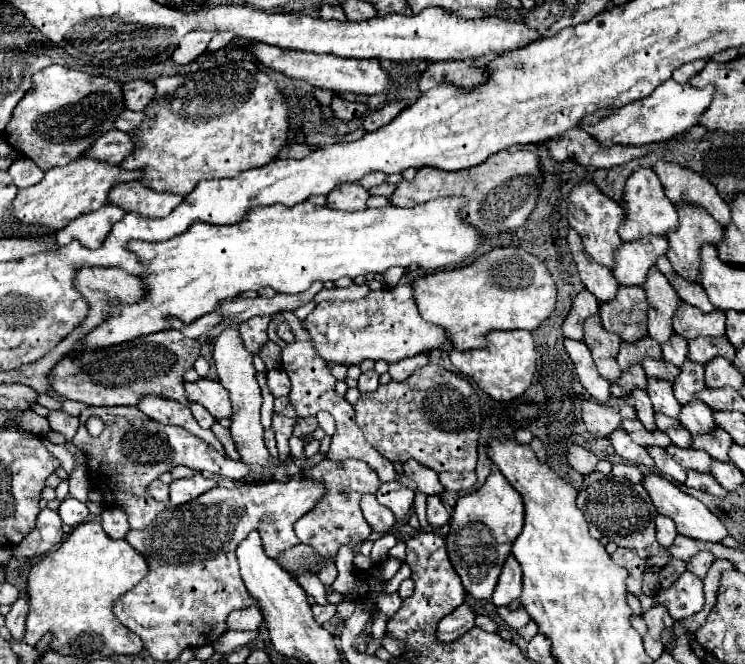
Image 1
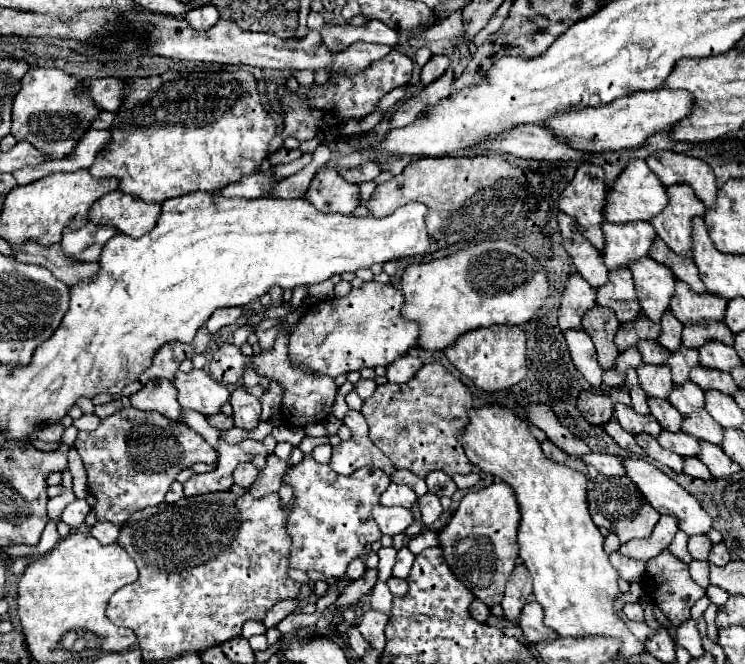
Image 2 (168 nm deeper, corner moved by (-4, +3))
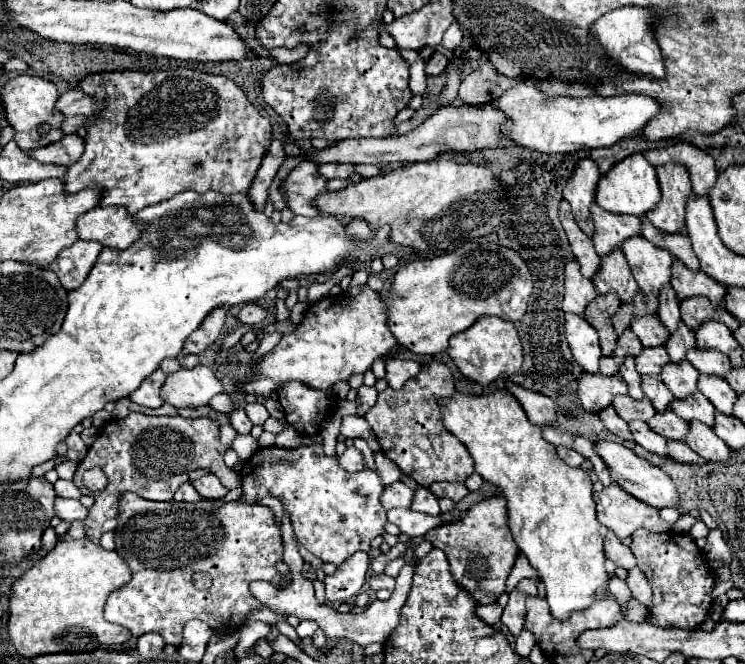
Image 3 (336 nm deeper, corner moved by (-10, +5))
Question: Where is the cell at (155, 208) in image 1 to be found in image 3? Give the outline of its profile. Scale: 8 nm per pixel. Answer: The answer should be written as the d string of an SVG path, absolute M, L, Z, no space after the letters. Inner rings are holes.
M95 207L77 221L81 239L99 241L113 249L127 249L135 243L141 237L141 227L143 223L125 207Z

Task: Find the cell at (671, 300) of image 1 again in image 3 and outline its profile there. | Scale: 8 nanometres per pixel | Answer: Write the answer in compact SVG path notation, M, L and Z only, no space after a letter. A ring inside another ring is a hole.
M639 235L627 241L621 251L625 253L631 273L643 293L659 293L665 283L671 281L673 257L667 249L659 249Z

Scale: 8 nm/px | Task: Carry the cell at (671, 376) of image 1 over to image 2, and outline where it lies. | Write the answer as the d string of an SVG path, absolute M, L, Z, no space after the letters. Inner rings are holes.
M641 339L641 343L637 343L637 349L639 353L643 355L643 361L645 363L667 363L669 359L669 351L665 351L665 347L659 345L659 341L653 341L653 339Z

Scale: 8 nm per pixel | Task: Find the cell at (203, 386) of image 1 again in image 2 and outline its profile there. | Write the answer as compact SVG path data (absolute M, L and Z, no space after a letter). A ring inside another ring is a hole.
M193 369L189 373L177 371L173 385L177 387L177 399L181 407L199 411L205 417L219 413L221 405L229 399L229 389L211 379L205 369Z

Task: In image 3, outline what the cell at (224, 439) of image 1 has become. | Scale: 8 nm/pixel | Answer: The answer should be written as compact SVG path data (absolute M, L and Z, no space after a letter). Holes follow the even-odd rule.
M207 473L201 479L193 481L193 487L205 499L221 499L221 497L225 497L229 493L229 489L221 483L221 479L215 473Z

